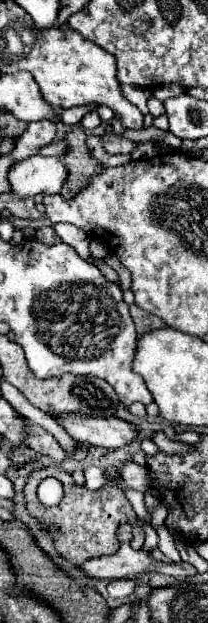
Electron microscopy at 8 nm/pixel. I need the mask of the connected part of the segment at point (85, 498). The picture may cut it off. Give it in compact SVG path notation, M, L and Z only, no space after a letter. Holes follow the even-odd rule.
M47 465L47 467L39 467L39 469L33 469L29 475L27 475L27 483L23 487L23 495L25 495L25 507L27 511L39 521L41 529L49 531L49 535L53 537L53 543L55 543L55 551L65 557L67 561L71 561L73 565L79 565L79 563L85 563L87 559L93 559L93 557L101 557L101 555L113 555L117 549L119 549L119 541L117 541L117 525L121 521L127 521L131 523L133 527L133 541L131 541L131 547L133 549L141 549L143 545L143 529L139 527L137 523L137 517L135 517L135 511L131 507L131 503L125 499L125 495L113 487L113 485L107 485L105 489L97 489L99 493L93 495L91 499L91 491L87 487L79 487L77 483L85 483L85 475L83 475L83 469L75 469L73 473L67 473L65 469L61 467L55 467L55 465ZM45 477L55 477L63 483L63 499L59 505L55 507L45 507L39 499L37 499L37 487L39 483L45 479Z

